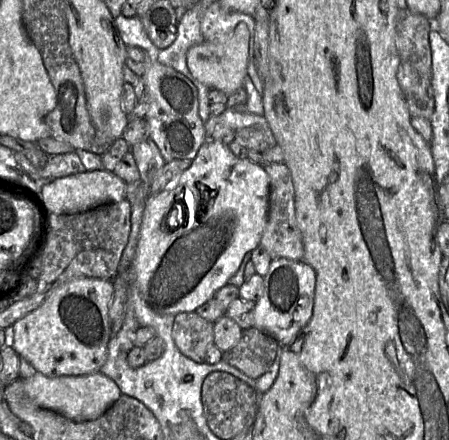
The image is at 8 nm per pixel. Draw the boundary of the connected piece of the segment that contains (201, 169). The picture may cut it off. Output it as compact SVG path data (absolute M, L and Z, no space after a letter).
M213 139L205 140L205 142L199 148L196 157L191 161L189 168L185 170L175 182L178 182L178 184L167 188L165 191L166 195L173 194L175 191L179 191L180 187L178 185L184 185L184 193L187 193L187 190L190 190L189 187L194 186L195 184L203 183L203 185L208 185L207 190L198 193L200 198L199 208L202 210L201 215L198 215L198 217L188 218L186 216L177 216L177 214L181 213L178 209L179 205L175 206L175 208L173 207L170 213L165 216L165 219L161 218L159 221L153 223L154 231L150 242L150 255L147 256L147 250L145 250L145 247L142 247L141 264L139 262L135 262L135 257L133 259L133 269L137 286L145 303L157 314L174 316L179 313L195 312L198 307L213 299L216 292L223 286L227 285L230 278L238 271L246 253L251 253L257 246L260 245L261 236L267 223L270 191L269 176L263 165L255 163L248 158L241 159L236 157L231 152L229 146Z

